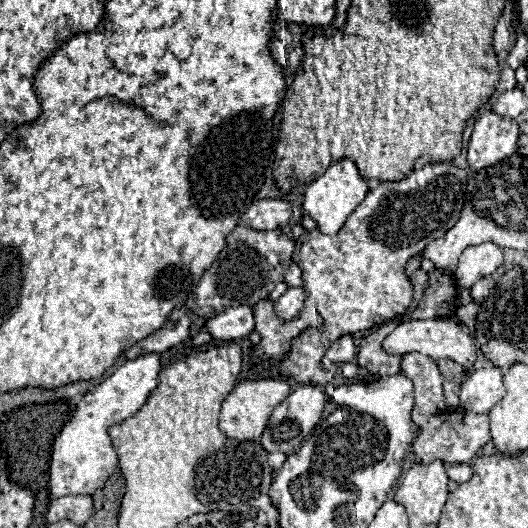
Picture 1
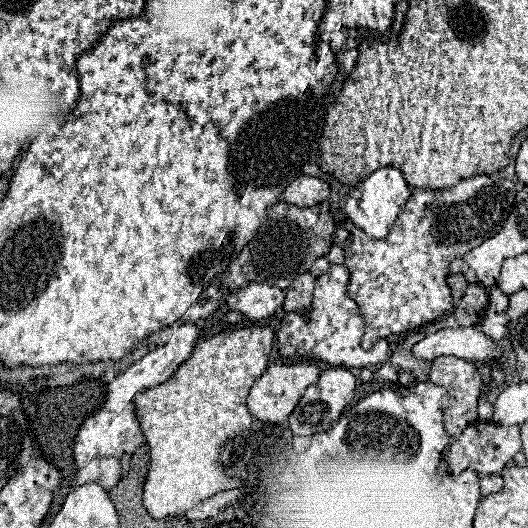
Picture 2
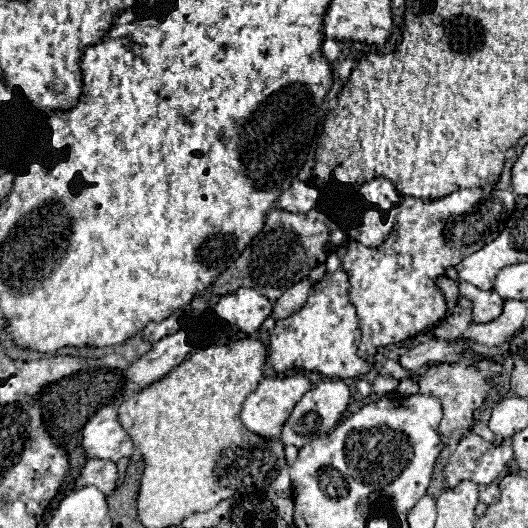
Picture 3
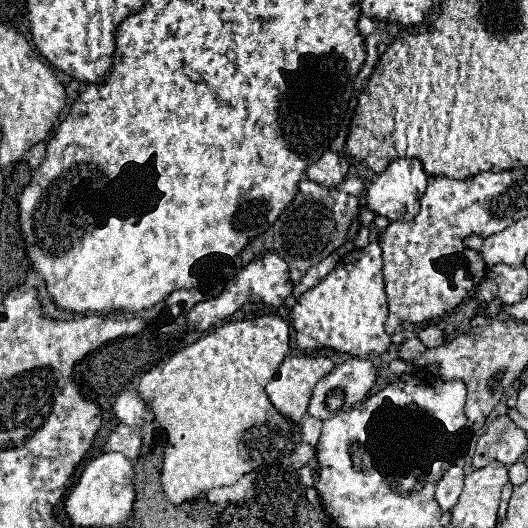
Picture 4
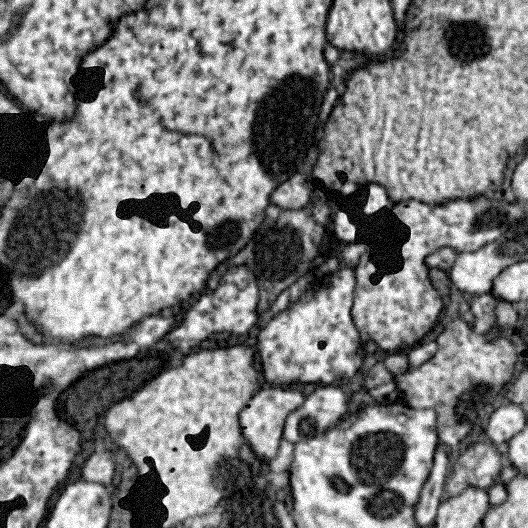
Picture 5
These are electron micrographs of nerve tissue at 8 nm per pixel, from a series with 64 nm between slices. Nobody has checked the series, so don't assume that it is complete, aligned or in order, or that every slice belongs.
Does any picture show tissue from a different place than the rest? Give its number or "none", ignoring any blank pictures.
none

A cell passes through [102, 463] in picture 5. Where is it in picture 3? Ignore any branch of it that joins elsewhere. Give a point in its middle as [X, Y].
[101, 473]

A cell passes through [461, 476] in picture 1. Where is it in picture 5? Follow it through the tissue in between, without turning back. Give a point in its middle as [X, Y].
[497, 493]

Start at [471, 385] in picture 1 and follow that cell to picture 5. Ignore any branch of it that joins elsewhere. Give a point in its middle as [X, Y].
[506, 422]

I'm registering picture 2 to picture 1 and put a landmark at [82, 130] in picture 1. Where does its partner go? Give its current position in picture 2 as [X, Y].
[121, 116]

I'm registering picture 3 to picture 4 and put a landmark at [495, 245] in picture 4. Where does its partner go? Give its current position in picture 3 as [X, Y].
[465, 267]

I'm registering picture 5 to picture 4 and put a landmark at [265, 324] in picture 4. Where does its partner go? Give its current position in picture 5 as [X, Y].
[237, 351]

